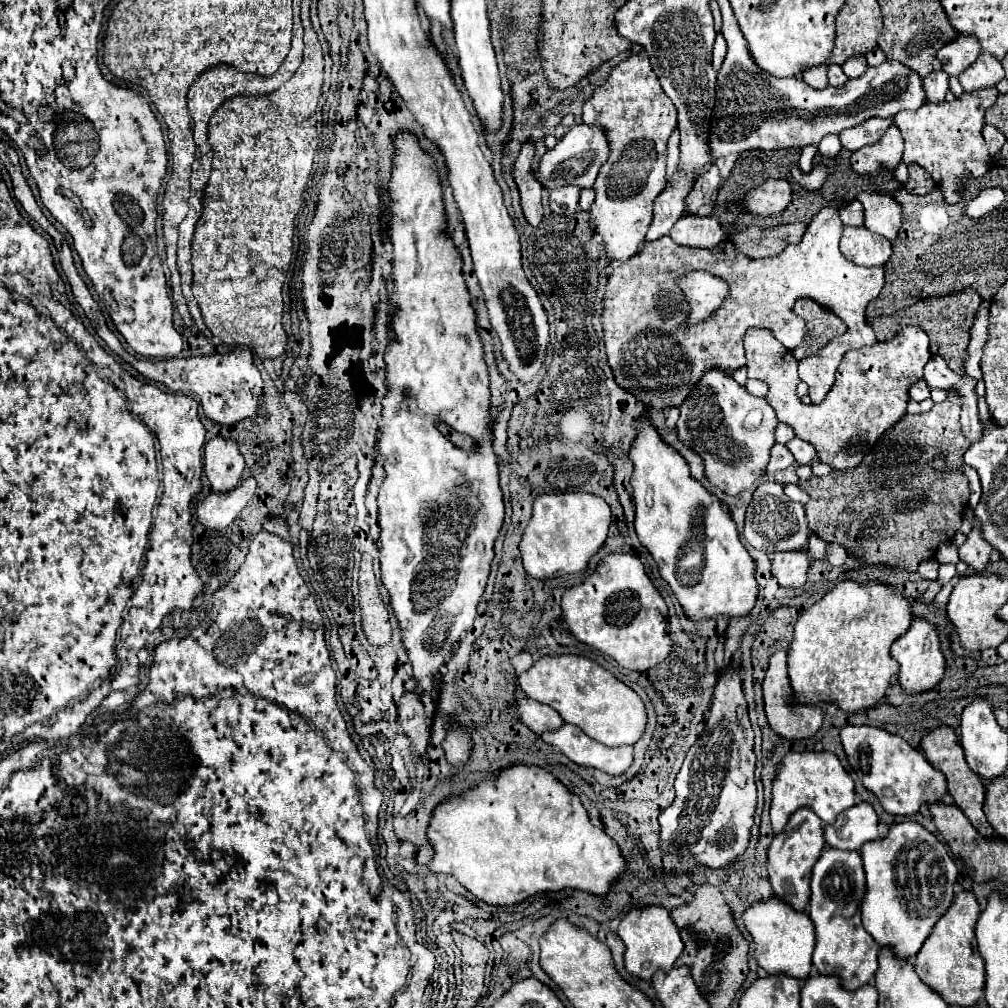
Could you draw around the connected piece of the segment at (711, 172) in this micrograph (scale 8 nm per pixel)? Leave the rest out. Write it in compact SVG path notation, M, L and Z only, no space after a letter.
M712 165L694 185L694 189L688 193L686 197L686 207L684 207L684 213L688 215L696 215L700 211L700 207L712 203L712 197L714 197L714 191L720 187L722 183L722 177L720 177L720 171L716 165Z

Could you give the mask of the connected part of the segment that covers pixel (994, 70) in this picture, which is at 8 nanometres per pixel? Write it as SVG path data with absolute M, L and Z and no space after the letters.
M980 53L980 57L958 79L964 91L994 87L998 81L1004 79L1004 67L994 55Z

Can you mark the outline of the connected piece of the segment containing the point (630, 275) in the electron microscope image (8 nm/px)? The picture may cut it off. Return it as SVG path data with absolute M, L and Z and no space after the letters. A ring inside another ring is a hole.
M826 207L812 219L798 245L788 245L774 257L746 259L746 255L734 251L728 241L712 249L682 247L674 243L670 235L646 243L636 259L628 259L612 271L602 301L606 361L616 383L640 403L658 411L680 407L708 369L722 369L732 375L746 365L746 329L768 329L788 351L802 345L808 327L802 317L792 313L792 305L800 297L810 297L848 325L846 333L834 337L818 355L800 361L800 379L808 383L812 403L820 403L834 383L834 373L842 357L850 349L866 347L876 341L872 327L866 325L864 309L884 287L884 265L858 267L848 261L838 249L840 235L840 215L836 209ZM698 269L724 279L730 285L730 293L714 315L698 325L688 325L688 303L678 287L678 279Z

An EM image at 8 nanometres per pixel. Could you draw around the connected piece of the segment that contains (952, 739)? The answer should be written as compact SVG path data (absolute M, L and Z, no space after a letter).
M938 727L934 731L930 731L924 739L922 739L922 749L926 751L926 757L928 761L940 771L944 773L946 781L948 781L948 791L950 795L954 797L954 803L956 807L970 819L970 823L978 829L978 833L986 839L994 839L994 829L990 827L990 823L986 821L986 815L982 817L982 807L984 807L984 795L986 795L986 789L984 789L984 781L974 775L974 771L970 771L964 755L962 755L962 747L954 735L954 729L950 727Z

